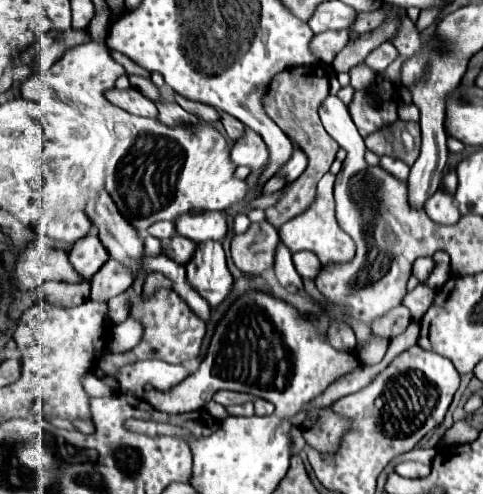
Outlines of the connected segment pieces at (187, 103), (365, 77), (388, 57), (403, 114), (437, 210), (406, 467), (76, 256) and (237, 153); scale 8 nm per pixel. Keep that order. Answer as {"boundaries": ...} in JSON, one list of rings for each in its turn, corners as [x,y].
{"boundaries":[[[[175,94],[175,102],[177,102],[183,110],[187,110],[189,114],[195,114],[195,116],[197,116],[199,120],[203,120],[203,122],[213,124],[213,122],[219,120],[219,112],[217,112],[213,106],[207,106],[207,104],[201,104],[201,102],[189,100],[189,98],[181,96],[181,94]]],[[[359,64],[355,68],[349,70],[349,76],[351,76],[351,86],[357,90],[357,88],[367,88],[369,82],[375,80],[375,74],[365,66],[365,64]]],[[[389,42],[381,44],[379,48],[375,48],[367,58],[365,58],[365,64],[375,72],[375,74],[383,74],[387,70],[387,66],[399,56],[397,48]]],[[[413,103],[399,106],[397,112],[401,120],[419,122],[419,109]]],[[[437,190],[431,198],[427,198],[425,212],[431,220],[441,224],[455,224],[461,218],[457,204],[447,190]]],[[[403,462],[395,470],[399,476],[407,476],[407,478],[419,478],[419,476],[429,474],[429,466],[421,464],[421,462]]],[[[87,234],[85,238],[77,240],[73,248],[69,250],[69,264],[77,274],[81,274],[85,280],[91,280],[93,274],[109,260],[109,254],[97,234]]],[[[245,128],[245,134],[241,136],[241,140],[237,140],[231,148],[231,160],[237,166],[251,166],[253,174],[259,174],[259,170],[267,162],[267,146],[259,134]]]]}

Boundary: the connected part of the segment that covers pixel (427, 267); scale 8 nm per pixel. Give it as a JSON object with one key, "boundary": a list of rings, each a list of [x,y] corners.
{"boundary":[[[419,258],[419,260],[413,264],[413,276],[423,284],[423,282],[429,278],[429,274],[433,272],[433,266],[435,266],[433,258]]]}

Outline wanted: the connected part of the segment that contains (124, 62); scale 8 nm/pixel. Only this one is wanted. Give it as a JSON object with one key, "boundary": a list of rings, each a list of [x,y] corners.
{"boundary":[[[110,50],[110,52],[113,56],[113,59],[125,68],[127,75],[138,75],[143,76],[144,78],[151,77],[151,74],[148,71],[140,66],[137,66],[137,64],[129,60],[129,58],[127,58],[125,55],[113,50]]]}

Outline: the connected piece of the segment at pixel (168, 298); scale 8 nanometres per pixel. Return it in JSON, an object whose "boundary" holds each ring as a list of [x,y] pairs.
{"boundary":[[[159,288],[151,296],[139,294],[139,296],[131,298],[129,316],[137,318],[143,324],[143,338],[129,352],[111,354],[111,356],[99,360],[99,366],[105,370],[107,376],[113,376],[113,372],[119,366],[131,364],[131,362],[137,362],[137,360],[157,358],[157,360],[163,360],[163,362],[171,362],[173,364],[173,362],[187,362],[187,360],[193,360],[193,358],[199,356],[205,322],[187,306],[187,302],[175,290]]]}

